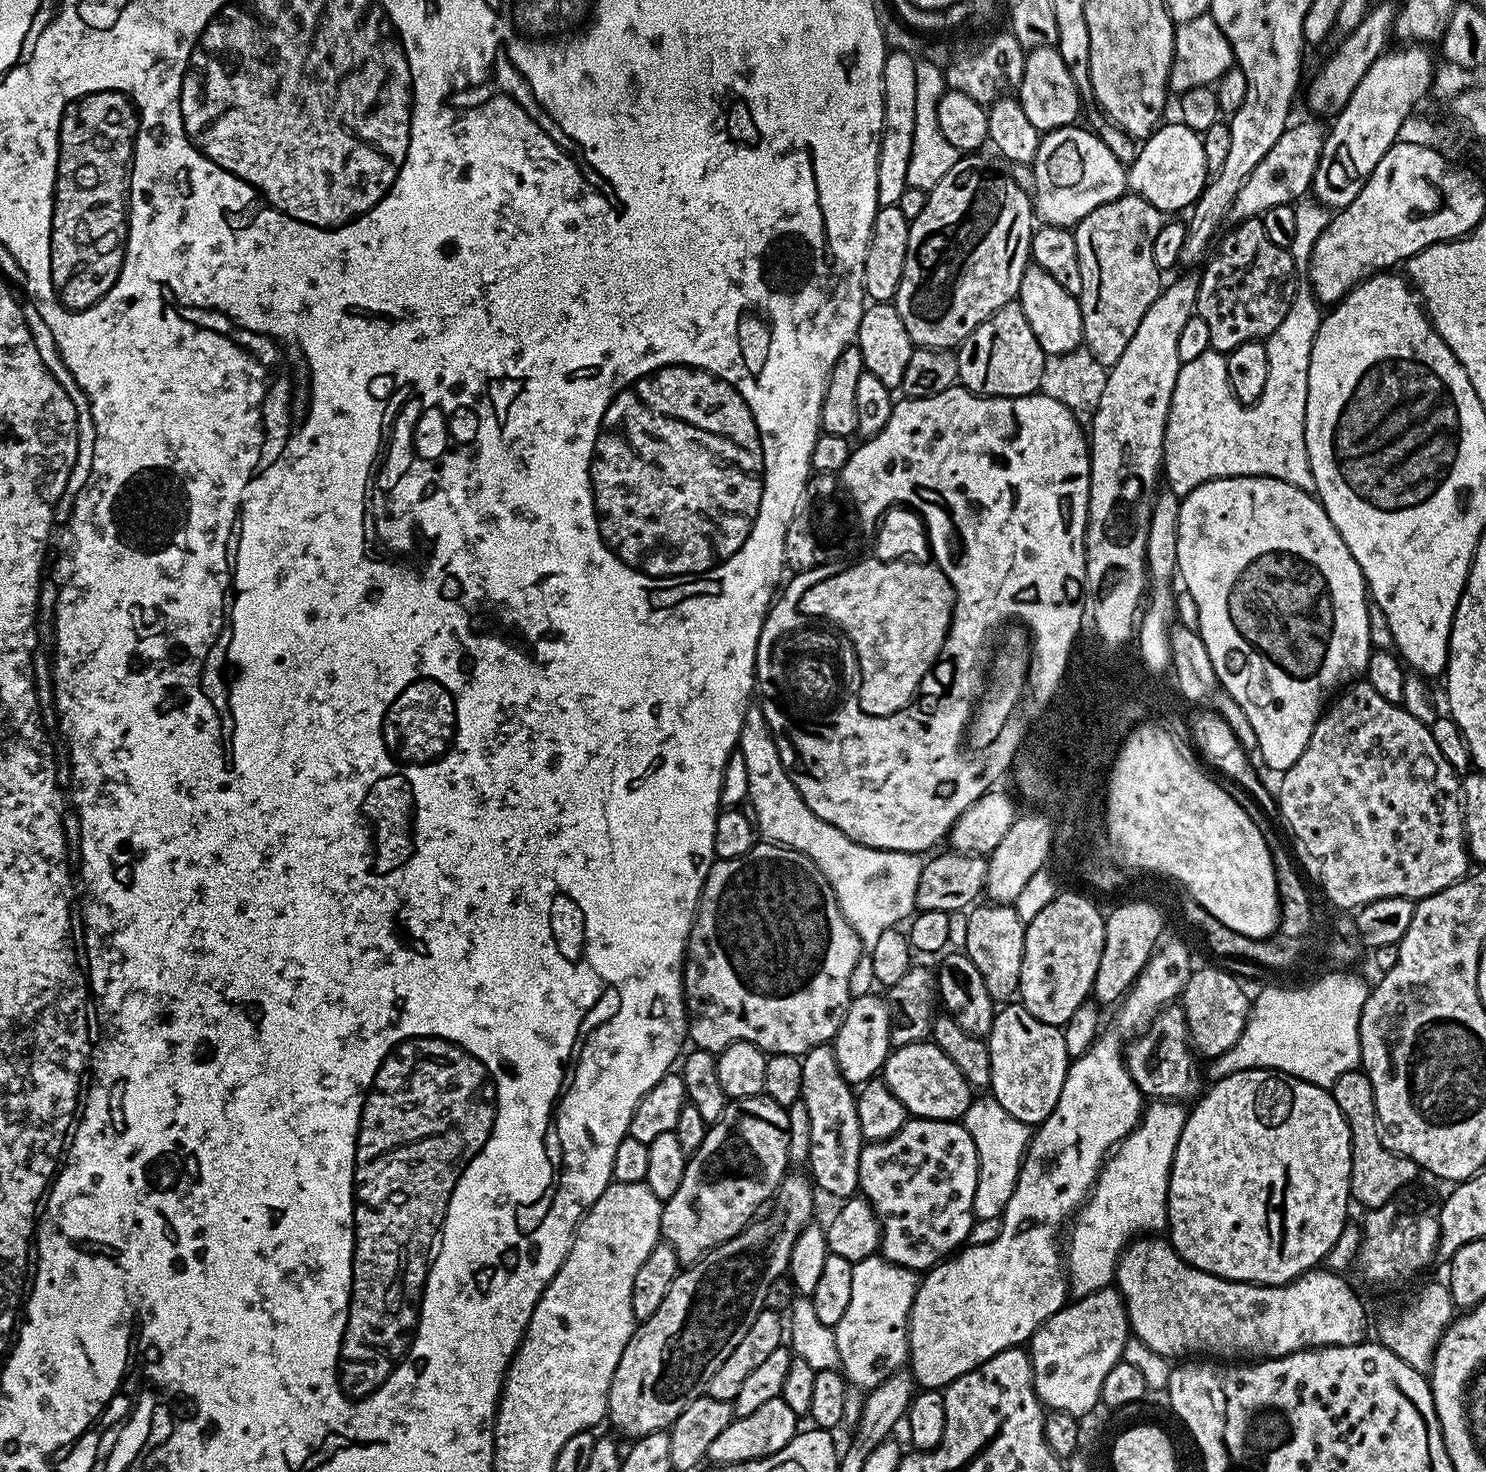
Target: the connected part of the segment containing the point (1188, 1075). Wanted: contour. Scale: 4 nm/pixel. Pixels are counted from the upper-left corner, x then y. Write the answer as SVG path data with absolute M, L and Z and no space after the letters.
M1173 1002L1161 1008L1160 1013L1153 1017L1143 1034L1127 1041L1124 1063L1127 1064L1128 1073L1138 1086L1141 1097L1192 1102L1202 1092L1202 1072L1192 1065L1192 1056L1194 1057L1194 1052L1190 1047L1184 1009L1179 1003Z

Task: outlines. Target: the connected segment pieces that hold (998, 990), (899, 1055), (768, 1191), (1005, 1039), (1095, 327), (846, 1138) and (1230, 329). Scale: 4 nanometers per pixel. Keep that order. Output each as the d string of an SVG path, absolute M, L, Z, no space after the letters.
M991 902L977 903L967 913L967 916L968 921L964 924L963 951L973 960L979 973L982 974L986 990L989 991L993 1001L1011 1001L1017 995L1020 987L1022 958L1024 957L1024 943L1026 942L1025 921L1018 918L1013 905Z
M931 1042L892 1048L882 1069L882 1079L909 1117L921 1120L959 1121L974 1099L974 1089L962 1078L962 1070Z
M763 1094L741 1100L729 1099L722 1118L718 1118L709 1127L706 1138L702 1138L702 1146L698 1146L698 1150L685 1159L682 1183L674 1198L663 1201L660 1210L663 1243L674 1246L674 1254L678 1254L681 1265L694 1264L712 1248L735 1238L745 1226L757 1219L761 1211L759 1208L775 1197L790 1168L788 1147L784 1145L786 1121L788 1109L778 1106Z
M1008 1002L995 1013L986 1039L990 1050L991 1095L1018 1122L1039 1126L1054 1110L1066 1082L1070 1057L1063 1031L1055 1024L1034 1018L1023 1004Z
M1125 194L1114 198L1114 202L1106 202L1090 210L1086 218L1074 225L1078 246L1078 270L1082 270L1082 290L1078 297L1084 331L1082 344L1087 352L1098 358L1100 364L1111 366L1118 362L1118 358L1122 358L1130 338L1134 338L1138 326L1142 326L1146 310L1160 296L1162 269L1154 262L1154 238L1158 238L1165 223L1165 213L1159 212L1146 198Z
M829 1043L812 1047L804 1054L802 1062L801 1103L806 1106L810 1117L811 1150L808 1166L812 1168L811 1179L821 1193L829 1192L839 1198L855 1197L860 1186L858 1158L861 1157L864 1139L858 1122L853 1087L842 1078L835 1047Z
M1259 218L1239 221L1217 246L1217 256L1204 268L1204 273L1199 273L1198 294L1196 295L1195 315L1206 322L1210 329L1210 349L1216 354L1227 354L1246 342L1255 340L1264 342L1268 337L1282 326L1282 318L1292 305L1292 298L1296 294L1298 269L1292 260L1292 253L1282 246L1274 246L1266 234L1266 226L1262 226Z

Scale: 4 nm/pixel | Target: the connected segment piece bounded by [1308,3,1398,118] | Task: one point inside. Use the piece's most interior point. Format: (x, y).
(1328, 92)

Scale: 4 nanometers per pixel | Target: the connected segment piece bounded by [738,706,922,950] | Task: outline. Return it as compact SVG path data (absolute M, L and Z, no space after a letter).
M749 706L744 715L738 751L746 762L750 778L747 803L756 817L759 835L765 841L782 844L806 854L826 874L826 882L836 895L838 906L858 934L860 947L870 950L888 928L903 925L917 911L918 874L922 874L922 860L915 852L895 852L862 846L842 830L830 826L798 794L790 774L782 766L778 746L764 712L758 706Z

